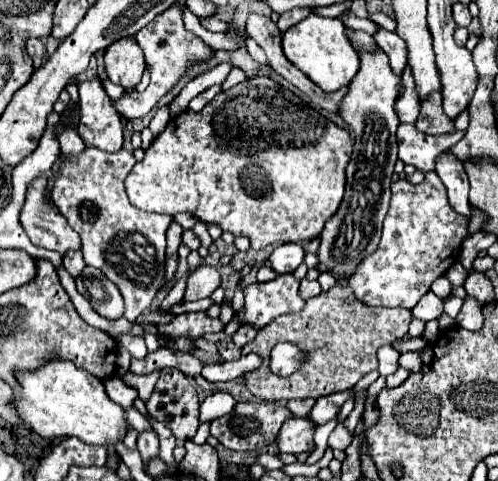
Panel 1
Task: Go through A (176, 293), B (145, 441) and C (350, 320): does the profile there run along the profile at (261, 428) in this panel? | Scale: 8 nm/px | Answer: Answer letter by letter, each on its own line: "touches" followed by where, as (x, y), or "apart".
A: apart
B: apart
C: touches (275, 401)

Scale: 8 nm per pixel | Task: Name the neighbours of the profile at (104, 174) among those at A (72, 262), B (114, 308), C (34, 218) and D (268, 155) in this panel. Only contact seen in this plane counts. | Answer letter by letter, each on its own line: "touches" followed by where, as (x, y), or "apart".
A: touches (82, 257)
B: touches (112, 282)
C: touches (67, 221)
D: touches (133, 204)

